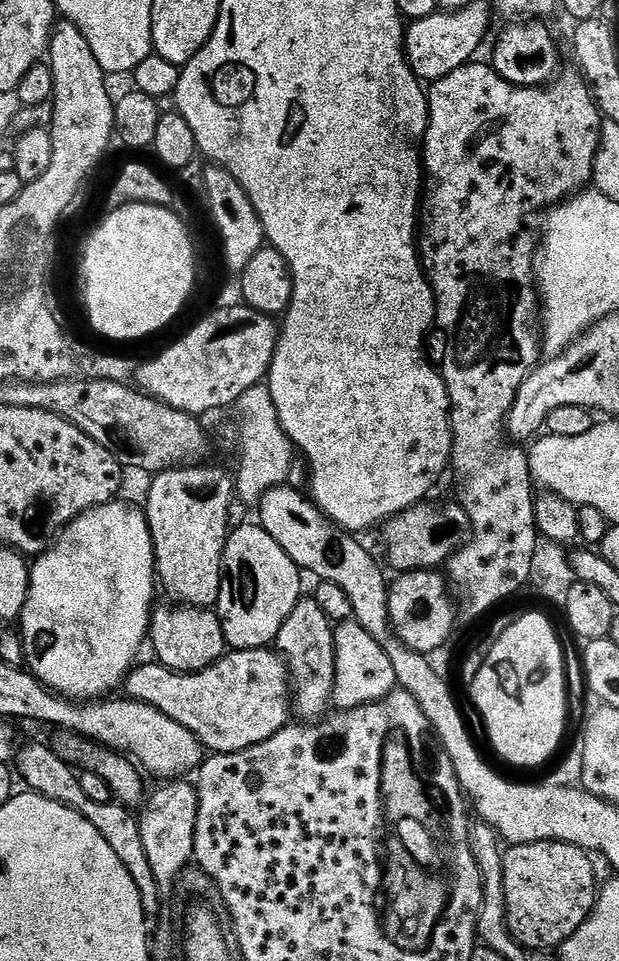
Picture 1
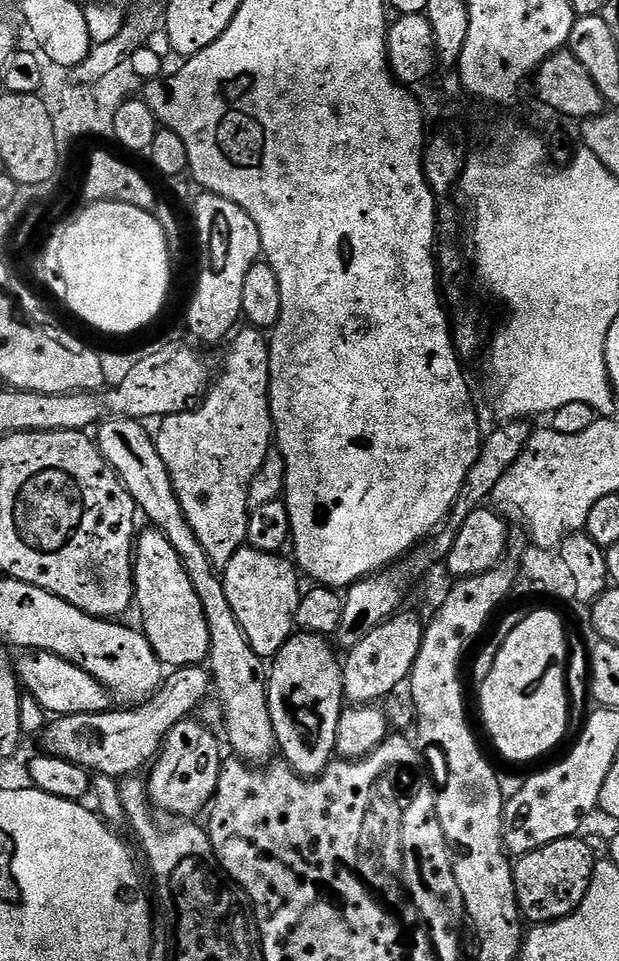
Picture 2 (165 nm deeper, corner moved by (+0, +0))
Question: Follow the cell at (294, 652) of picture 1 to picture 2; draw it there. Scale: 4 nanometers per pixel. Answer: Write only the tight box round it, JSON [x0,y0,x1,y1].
[268,631,346,778]

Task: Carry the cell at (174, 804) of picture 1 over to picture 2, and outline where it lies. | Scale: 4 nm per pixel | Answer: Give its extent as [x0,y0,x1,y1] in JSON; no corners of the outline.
[146,719,222,818]

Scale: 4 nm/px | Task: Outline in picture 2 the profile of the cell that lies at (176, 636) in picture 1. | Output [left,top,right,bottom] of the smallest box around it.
[134,530,210,669]

